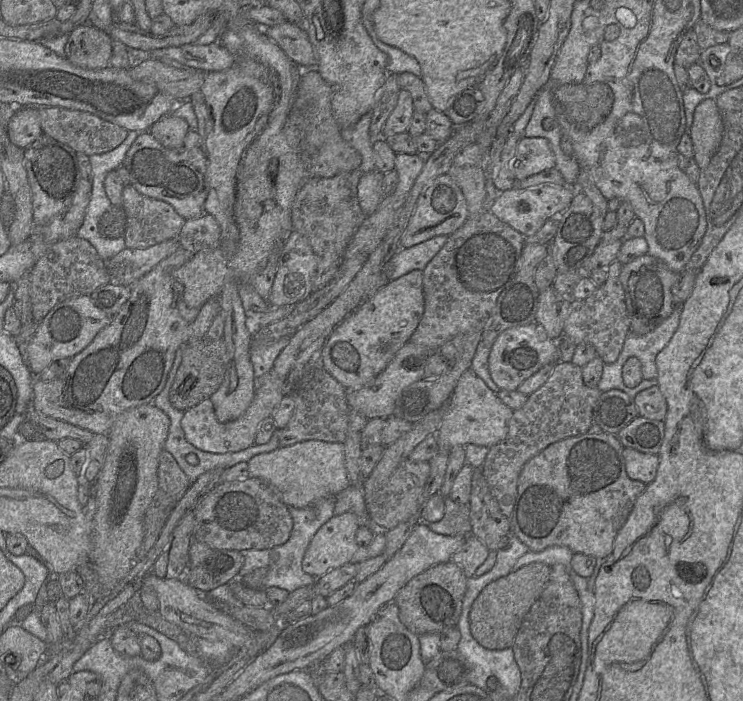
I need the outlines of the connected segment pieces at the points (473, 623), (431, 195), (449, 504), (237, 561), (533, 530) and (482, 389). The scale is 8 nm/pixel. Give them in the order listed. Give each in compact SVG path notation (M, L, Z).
M533 562L490 582L471 607L469 625L473 638L491 650L512 647L525 616L545 588L550 571L549 565Z
M448 173L440 175L420 194L400 238L399 247L407 249L436 236L449 236L465 223L468 214L466 200L459 186Z
M449 497L444 499L443 517L437 522L428 522L427 527L441 535L468 536L471 535L470 505L454 502Z
M215 550L202 564L188 569L185 580L194 588L208 592L238 579L244 562L241 551Z
M594 432L555 442L531 458L519 475L516 503L510 517L511 532L534 552L559 545L596 559L608 557L619 530L647 486L628 476L623 449L616 435Z
M471 368L459 378L449 399L443 404L444 414L436 437L439 451L448 453L456 446L476 444L490 448L503 441L513 410L506 406Z

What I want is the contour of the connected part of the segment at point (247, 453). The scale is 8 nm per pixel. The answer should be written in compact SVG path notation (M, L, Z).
M178 349L176 352L174 362L173 362L173 366L168 376L167 383L164 389L161 391L161 393L155 398L153 404L155 404L158 408L164 411L170 419L170 427L169 427L169 433L168 433L168 436L165 442L165 449L174 456L174 458L176 459L180 467L183 469L183 471L189 478L190 483L193 483L200 475L204 474L205 472L208 472L213 469L225 470L225 469L231 468L232 466L240 462L248 463L252 457L262 454L262 453L268 453L268 452L274 451L280 447L279 445L279 430L280 429L275 430L271 439L266 444L262 444L262 445L254 444L238 452L217 454L217 453L211 453L211 452L200 450L194 445L192 445L185 438L184 431L181 427L181 420L183 418L184 411L176 409L171 404L170 399L169 399L169 392L170 392L175 374L176 374L176 371L181 363L181 360L182 360L182 349Z

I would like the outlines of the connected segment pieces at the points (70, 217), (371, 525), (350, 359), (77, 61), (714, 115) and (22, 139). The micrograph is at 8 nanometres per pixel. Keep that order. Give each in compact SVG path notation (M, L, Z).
M76 152L77 160L80 166L82 179L77 195L74 197L70 208L63 215L64 227L61 239L77 236L77 232L83 224L86 208L89 204L91 195L91 169L89 156Z
M363 483L359 485L349 485L337 496L337 507L334 509L335 515L351 512L359 519L359 526L366 526L374 534L385 534L388 529L376 524L370 517L364 501Z
M413 270L362 301L329 335L323 345L320 366L346 390L359 390L371 383L410 341L424 313L423 273Z
M87 23L75 28L65 44L65 56L70 63L86 70L110 67L113 40L103 30Z
M708 98L694 111L689 135L693 142L694 157L700 169L707 167L718 151L724 133L723 120L716 101Z
M38 107L19 108L7 125L11 142L25 149L43 133Z

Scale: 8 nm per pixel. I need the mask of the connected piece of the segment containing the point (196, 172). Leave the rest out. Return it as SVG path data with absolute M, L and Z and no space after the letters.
M142 132L127 152L123 165L129 172L131 185L142 195L167 202L185 220L207 214L204 210L208 194L205 183L207 157L198 146L194 148L169 149L161 145L150 132Z

